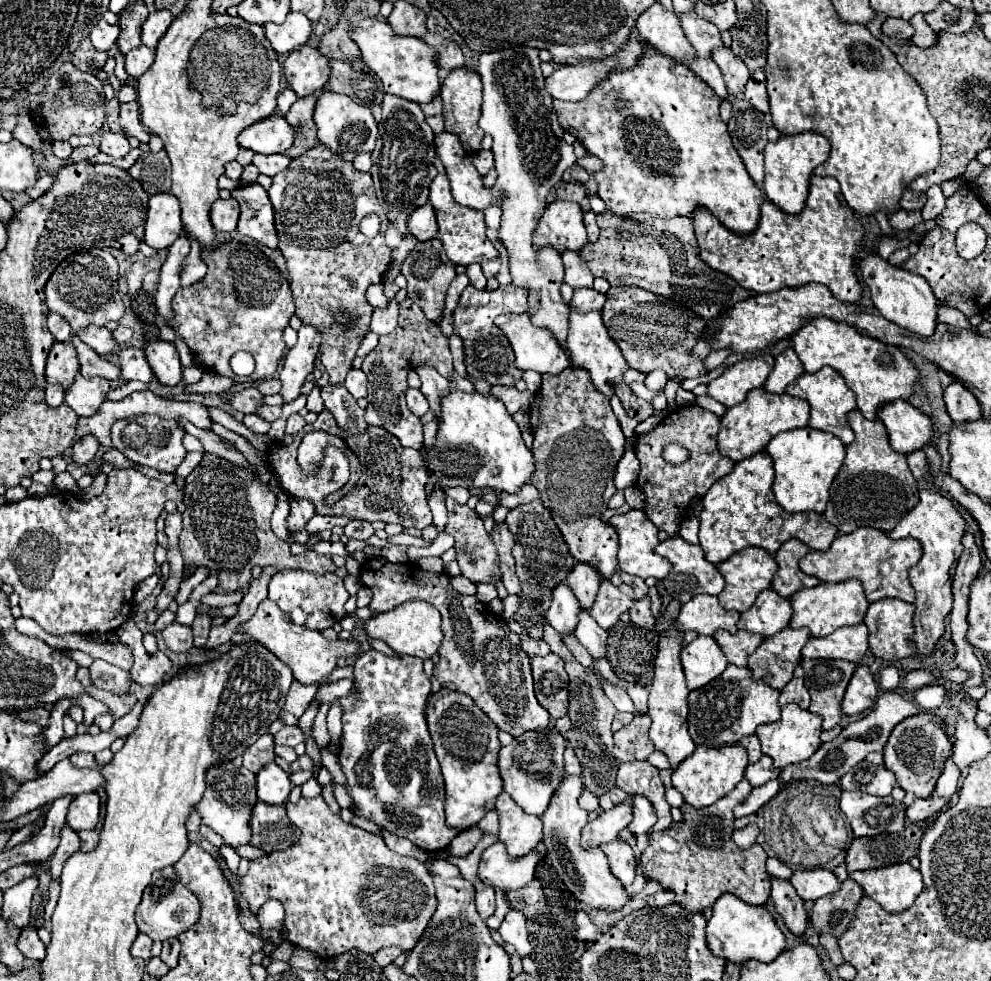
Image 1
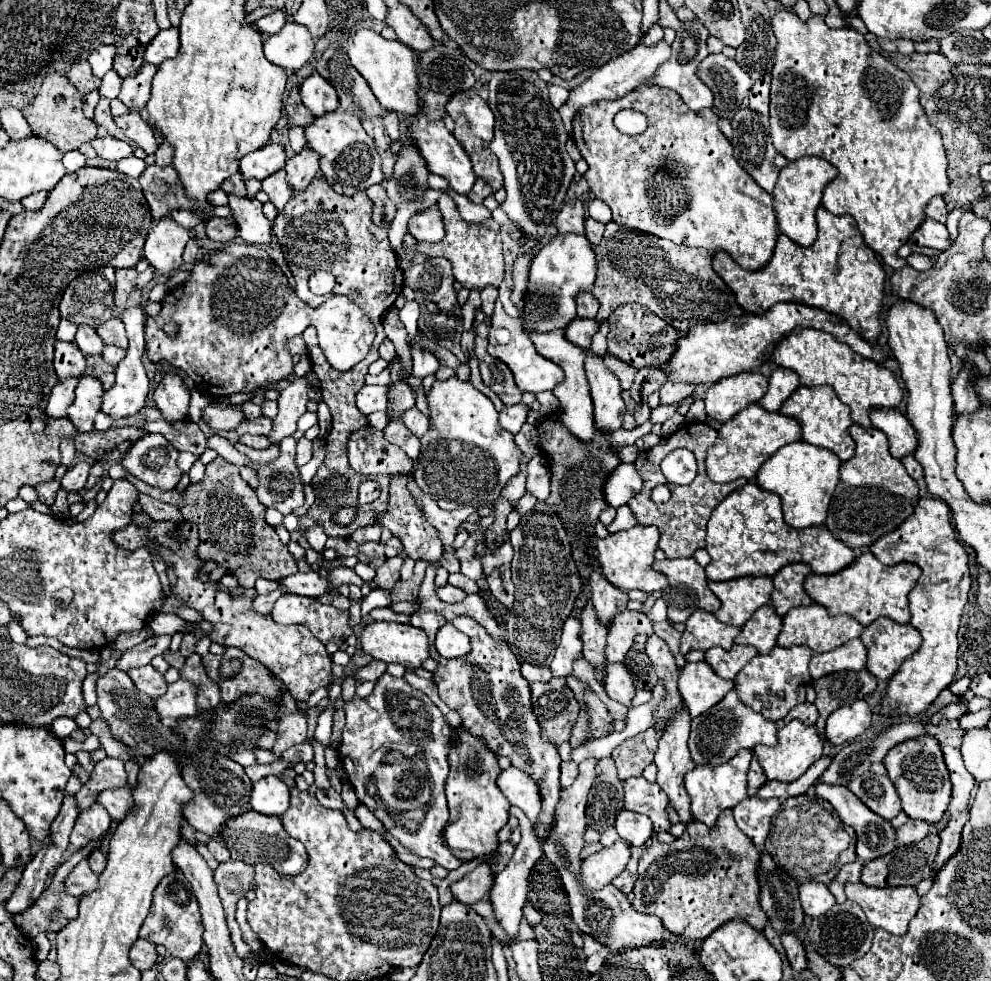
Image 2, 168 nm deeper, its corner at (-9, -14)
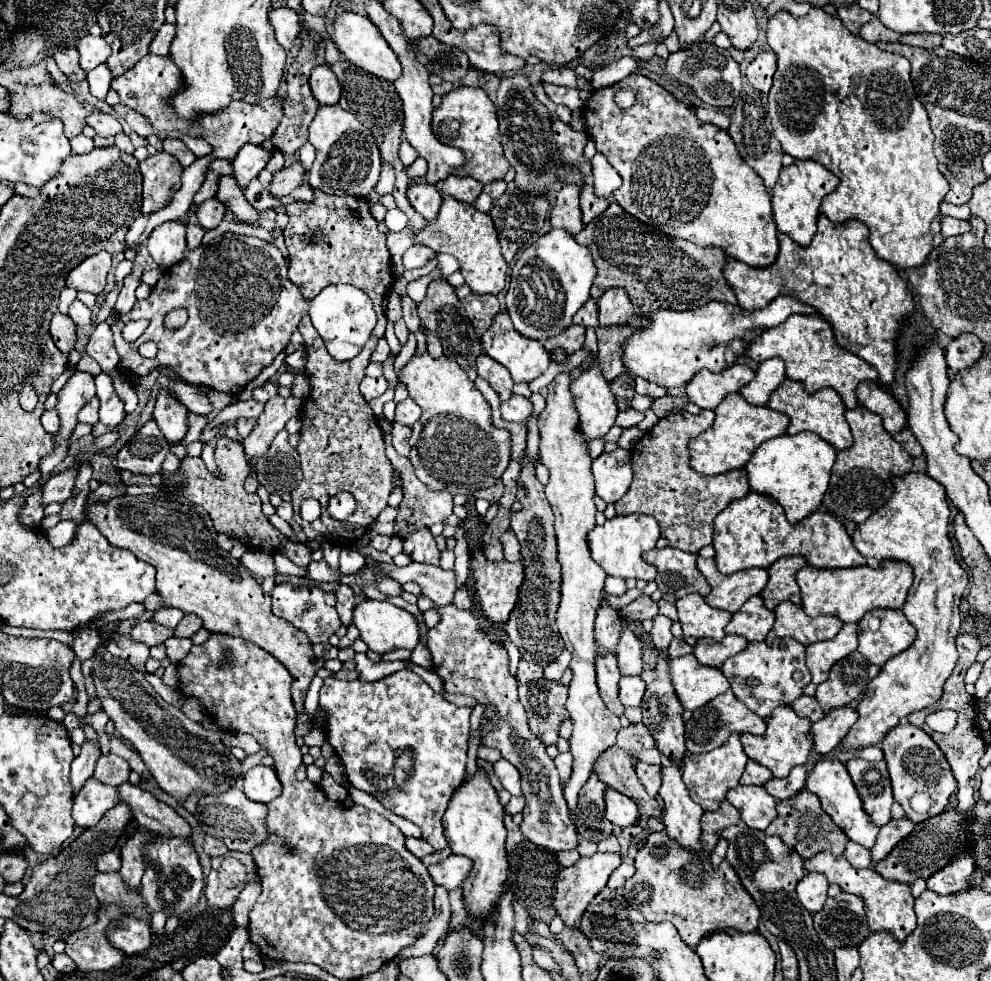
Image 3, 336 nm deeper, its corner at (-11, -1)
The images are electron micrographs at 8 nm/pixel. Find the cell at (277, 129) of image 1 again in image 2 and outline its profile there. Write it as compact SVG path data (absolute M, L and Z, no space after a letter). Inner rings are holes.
M267 144L255 152L249 152L241 158L241 174L245 180L249 178L267 178L285 166L287 152L283 144Z

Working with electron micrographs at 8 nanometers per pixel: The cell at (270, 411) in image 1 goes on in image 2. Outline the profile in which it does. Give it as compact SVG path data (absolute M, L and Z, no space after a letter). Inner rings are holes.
M257 418L257 420L245 420L241 422L241 426L237 428L239 434L271 434L271 426L273 422L269 418Z

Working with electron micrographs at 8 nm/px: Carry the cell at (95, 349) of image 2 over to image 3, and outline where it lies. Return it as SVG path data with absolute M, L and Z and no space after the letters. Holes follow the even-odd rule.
M75 299L69 307L69 317L75 321L75 325L83 327L83 325L91 325L91 309L87 305L83 305L79 299Z

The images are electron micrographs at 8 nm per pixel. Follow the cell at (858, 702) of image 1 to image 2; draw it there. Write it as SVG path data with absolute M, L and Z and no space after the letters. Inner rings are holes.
M855 700L849 706L843 706L835 710L825 728L825 736L829 738L831 744L843 744L859 738L869 726L871 726L873 710L865 700Z

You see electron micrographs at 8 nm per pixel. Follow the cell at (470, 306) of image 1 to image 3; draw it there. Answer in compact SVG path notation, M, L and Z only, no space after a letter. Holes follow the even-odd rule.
M481 355L477 359L477 373L481 379L485 379L493 387L493 391L499 395L501 401L507 401L513 395L513 391L511 391L513 381L511 381L509 371L503 365L499 365L497 361L493 361L491 357Z

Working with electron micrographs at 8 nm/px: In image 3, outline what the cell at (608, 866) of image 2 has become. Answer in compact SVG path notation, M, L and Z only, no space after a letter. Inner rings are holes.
M595 853L593 857L581 857L573 867L567 867L559 873L557 885L555 885L555 895L553 895L553 909L557 911L557 915L563 919L563 923L573 929L577 927L577 923L581 921L585 909L589 907L589 903L593 901L593 897L597 893L601 893L601 889L607 885L609 875L621 865L621 857L613 855L613 853Z

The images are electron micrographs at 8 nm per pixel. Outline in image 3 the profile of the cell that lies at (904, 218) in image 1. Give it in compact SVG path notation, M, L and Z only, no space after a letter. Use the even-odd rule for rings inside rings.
M941 217L941 233L945 237L953 237L953 235L963 235L971 229L969 221L959 221L953 217Z

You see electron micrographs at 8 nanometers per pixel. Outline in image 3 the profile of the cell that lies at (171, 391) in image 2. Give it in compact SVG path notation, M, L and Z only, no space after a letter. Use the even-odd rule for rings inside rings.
M163 391L159 395L155 411L153 411L153 419L171 445L181 443L189 429L187 427L187 411L181 407L181 403L169 391Z

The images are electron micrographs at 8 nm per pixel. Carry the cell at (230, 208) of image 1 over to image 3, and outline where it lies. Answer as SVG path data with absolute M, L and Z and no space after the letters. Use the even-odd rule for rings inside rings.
M207 199L197 207L197 219L203 229L215 229L225 215L225 205L217 199Z

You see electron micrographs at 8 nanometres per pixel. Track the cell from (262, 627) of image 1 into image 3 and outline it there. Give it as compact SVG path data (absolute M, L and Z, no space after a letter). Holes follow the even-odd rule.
M157 491L153 495L117 495L107 501L97 501L93 505L87 505L85 509L87 519L93 521L93 525L107 537L107 541L113 547L127 549L137 559L149 563L157 571L157 595L161 595L161 601L165 607L177 607L185 613L195 613L203 619L203 627L211 633L227 633L233 637L241 637L245 641L255 643L257 647L265 649L271 653L275 659L279 659L287 671L293 675L293 685L291 685L291 697L297 713L305 713L303 701L305 693L309 689L309 683L313 675L323 667L323 659L317 659L313 653L313 645L305 637L303 631L295 629L291 623L283 621L281 617L275 617L271 613L271 595L263 593L261 585L247 573L247 569L233 559L227 551L223 551L217 545L217 531L213 527L213 521L201 505L193 505L189 499L181 495L171 495L167 491Z

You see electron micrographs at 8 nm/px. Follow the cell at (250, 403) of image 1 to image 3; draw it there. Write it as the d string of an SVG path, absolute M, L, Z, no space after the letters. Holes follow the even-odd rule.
M177 379L171 383L169 391L173 393L173 397L177 397L177 401L181 401L181 405L187 407L189 413L195 413L195 415L209 415L211 413L211 403L199 391L199 387L187 385L187 383Z

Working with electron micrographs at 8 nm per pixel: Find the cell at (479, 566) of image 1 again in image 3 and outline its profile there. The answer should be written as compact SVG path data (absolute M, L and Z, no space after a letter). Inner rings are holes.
M385 443L385 453L387 453L387 459L393 463L393 467L403 477L403 501L399 503L399 513L397 513L397 519L395 519L395 535L405 539L409 533L413 533L413 531L417 531L425 525L429 527L433 523L443 523L453 513L453 495L447 493L447 491L433 491L425 483L421 483L415 475L415 469L413 469L411 461L407 457L397 455L391 443Z

